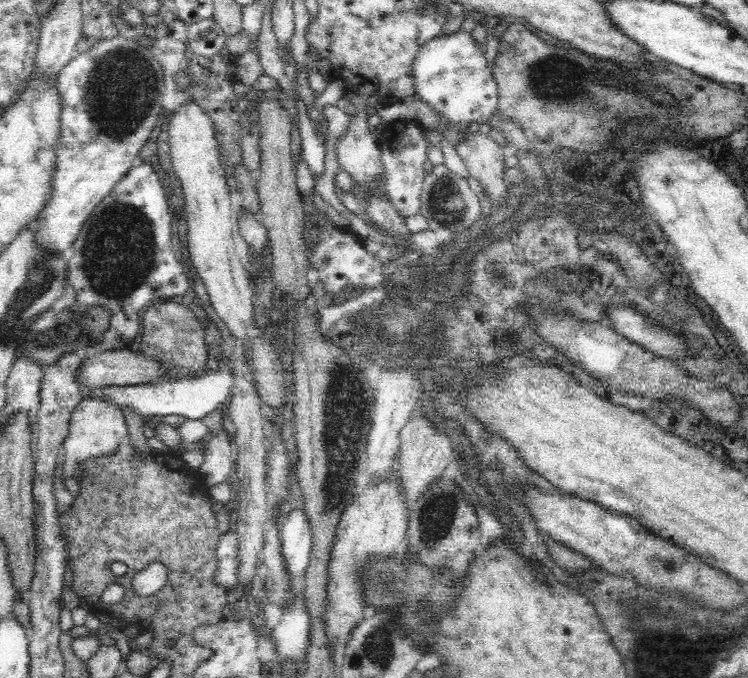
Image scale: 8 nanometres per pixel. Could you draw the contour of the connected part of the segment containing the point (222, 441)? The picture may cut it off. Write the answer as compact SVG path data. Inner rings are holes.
M223 428L218 436L207 442L200 440L193 443L204 444L206 447L203 451L203 463L198 471L207 487L214 487L220 482L233 482L235 469L230 455L232 454L230 440L229 434Z

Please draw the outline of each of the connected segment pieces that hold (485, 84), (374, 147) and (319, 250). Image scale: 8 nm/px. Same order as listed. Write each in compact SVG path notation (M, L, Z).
M459 28L456 32L442 34L425 42L412 63L412 74L415 79L415 93L428 102L429 107L438 110L440 115L450 119L450 124L459 132L470 128L484 128L497 111L497 86L491 69L486 63L486 45L478 43L471 32Z
M358 112L348 126L348 134L338 140L336 158L342 170L352 176L354 182L372 182L382 172L380 147L368 134L366 112Z
M328 226L320 232L320 238L312 250L307 251L308 266L318 270L320 280L330 296L340 296L344 290L360 290L360 288L378 288L382 286L382 264L366 254L366 250L354 238L336 236L336 229L328 230Z

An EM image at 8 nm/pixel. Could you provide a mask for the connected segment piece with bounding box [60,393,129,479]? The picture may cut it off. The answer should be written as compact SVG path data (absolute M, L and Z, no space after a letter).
M92 395L82 399L72 411L69 420L69 432L63 443L61 462L63 476L72 478L79 470L79 465L95 457L107 457L116 453L116 450L128 442L127 424L120 407L113 402L104 400L104 397Z

